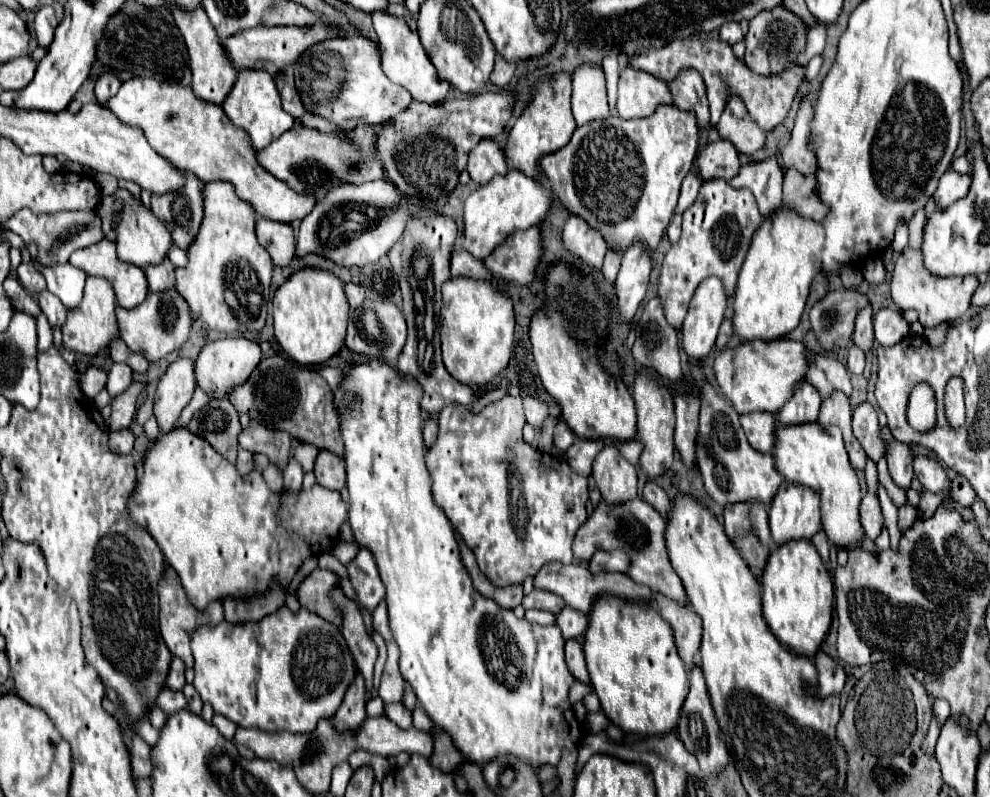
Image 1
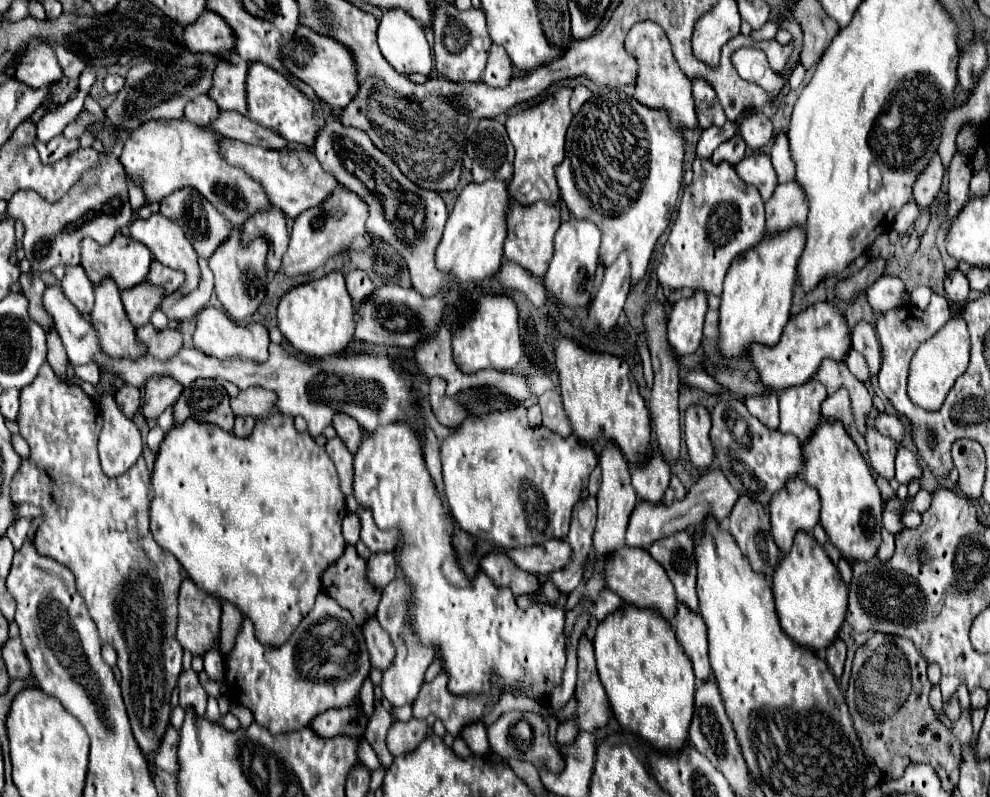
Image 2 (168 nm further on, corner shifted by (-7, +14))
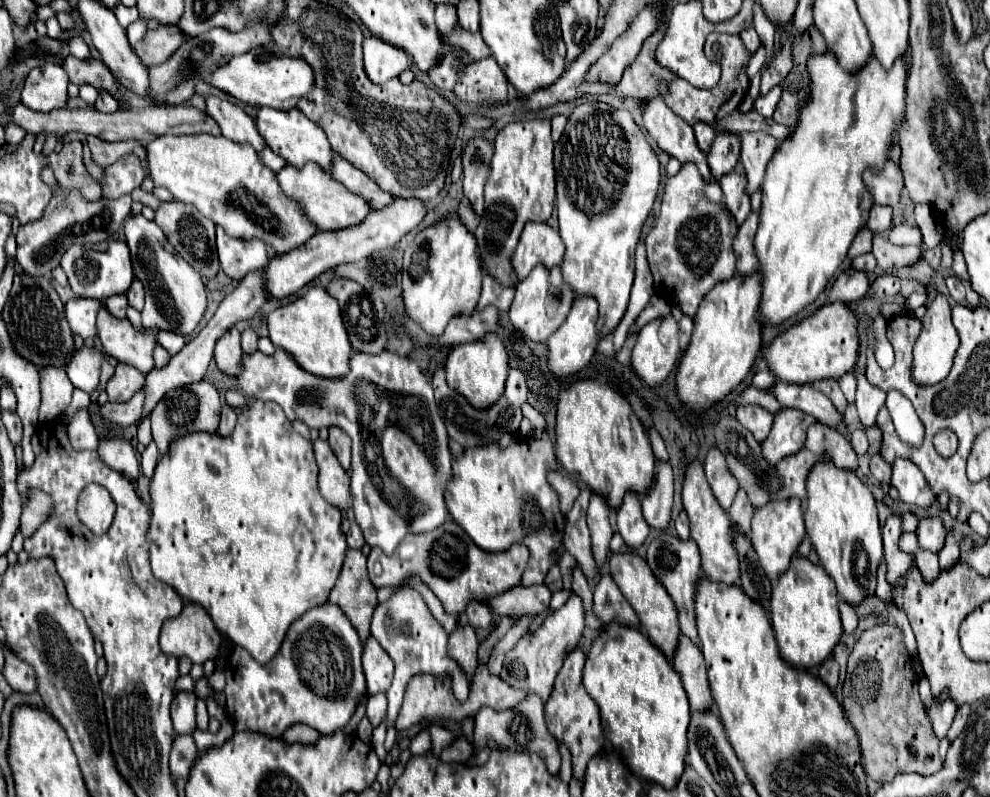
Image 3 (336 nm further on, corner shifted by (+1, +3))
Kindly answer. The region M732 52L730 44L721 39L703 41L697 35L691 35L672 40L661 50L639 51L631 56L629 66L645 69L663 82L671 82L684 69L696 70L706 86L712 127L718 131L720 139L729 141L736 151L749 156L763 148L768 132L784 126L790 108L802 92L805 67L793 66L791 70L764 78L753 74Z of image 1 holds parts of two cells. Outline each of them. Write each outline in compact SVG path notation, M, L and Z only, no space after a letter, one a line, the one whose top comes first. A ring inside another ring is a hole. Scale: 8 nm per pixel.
M691 35L685 39L672 40L661 50L639 51L631 56L629 66L645 69L663 82L671 82L684 69L696 70L702 76L706 86L711 113L709 122L714 128L724 111L729 93L736 94L743 100L761 130L772 133L779 126L784 126L790 108L799 99L799 93L802 92L801 86L805 82L805 67L793 66L791 70L784 70L778 75L764 78L759 74L753 74L743 60L736 58L732 52L730 44L722 42L721 39L714 38L710 41L703 41L697 35Z
M736 94L727 95L724 111L715 129L720 134L720 139L729 141L739 153L753 155L763 148L766 140L767 131L761 130L758 124L753 120L750 111L747 110L746 104Z

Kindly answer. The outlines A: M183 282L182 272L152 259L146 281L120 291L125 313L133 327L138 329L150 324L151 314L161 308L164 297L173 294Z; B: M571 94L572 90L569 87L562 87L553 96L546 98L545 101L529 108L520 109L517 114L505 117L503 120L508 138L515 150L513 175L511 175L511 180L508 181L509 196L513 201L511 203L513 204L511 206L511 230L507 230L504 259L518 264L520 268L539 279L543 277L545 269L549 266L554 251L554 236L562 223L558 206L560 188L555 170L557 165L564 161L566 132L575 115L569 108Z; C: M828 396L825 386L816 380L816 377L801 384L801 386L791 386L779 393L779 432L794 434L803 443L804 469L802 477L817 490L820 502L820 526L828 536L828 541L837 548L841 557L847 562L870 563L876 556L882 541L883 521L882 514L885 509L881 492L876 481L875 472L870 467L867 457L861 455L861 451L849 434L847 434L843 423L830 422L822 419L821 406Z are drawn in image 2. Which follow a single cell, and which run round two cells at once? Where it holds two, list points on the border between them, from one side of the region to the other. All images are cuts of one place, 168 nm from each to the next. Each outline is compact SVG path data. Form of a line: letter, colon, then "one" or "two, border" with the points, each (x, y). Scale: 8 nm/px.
A: two, border (146, 281), (148, 280), (156, 284), (164, 296)
B: two, border (513, 202), (529, 205), (534, 201), (544, 200), (557, 204)
C: two, border (822, 419), (816, 426), (815, 431), (803, 443)

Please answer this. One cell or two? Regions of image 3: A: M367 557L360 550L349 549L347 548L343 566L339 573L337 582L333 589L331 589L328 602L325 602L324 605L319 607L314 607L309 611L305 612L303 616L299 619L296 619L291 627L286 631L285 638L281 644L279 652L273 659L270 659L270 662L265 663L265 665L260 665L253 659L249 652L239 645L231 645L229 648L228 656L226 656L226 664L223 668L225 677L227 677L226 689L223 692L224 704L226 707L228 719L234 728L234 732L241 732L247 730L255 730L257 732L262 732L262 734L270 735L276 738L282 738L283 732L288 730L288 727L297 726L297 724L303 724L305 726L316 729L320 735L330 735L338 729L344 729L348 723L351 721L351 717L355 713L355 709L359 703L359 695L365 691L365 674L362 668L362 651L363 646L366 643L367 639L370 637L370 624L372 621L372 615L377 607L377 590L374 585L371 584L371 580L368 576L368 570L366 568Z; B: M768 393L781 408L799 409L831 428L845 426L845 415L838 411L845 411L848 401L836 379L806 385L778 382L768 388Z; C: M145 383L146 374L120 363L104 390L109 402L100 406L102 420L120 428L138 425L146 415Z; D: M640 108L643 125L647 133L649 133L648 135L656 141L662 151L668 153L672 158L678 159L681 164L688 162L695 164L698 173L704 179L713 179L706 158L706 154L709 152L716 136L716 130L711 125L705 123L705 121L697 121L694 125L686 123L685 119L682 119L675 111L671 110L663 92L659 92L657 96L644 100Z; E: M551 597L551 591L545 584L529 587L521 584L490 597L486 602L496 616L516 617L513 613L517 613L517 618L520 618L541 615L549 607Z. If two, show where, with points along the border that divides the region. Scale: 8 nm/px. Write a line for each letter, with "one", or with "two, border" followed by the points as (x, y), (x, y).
A: two, border (328, 602), (334, 604), (343, 613), (363, 644)
B: two, border (812, 384), (816, 390), (829, 400), (837, 411)
C: two, border (143, 390), (139, 390), (124, 402), (109, 402)
D: two, border (692, 125), (697, 145), (705, 154)
E: one

